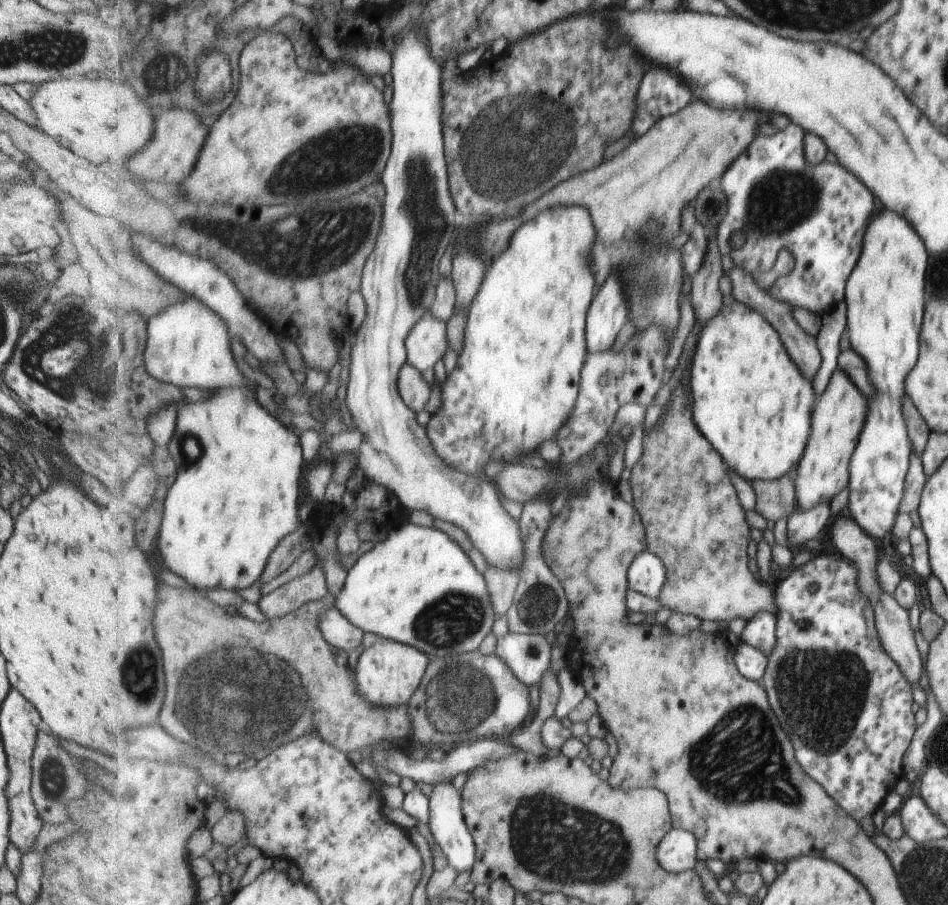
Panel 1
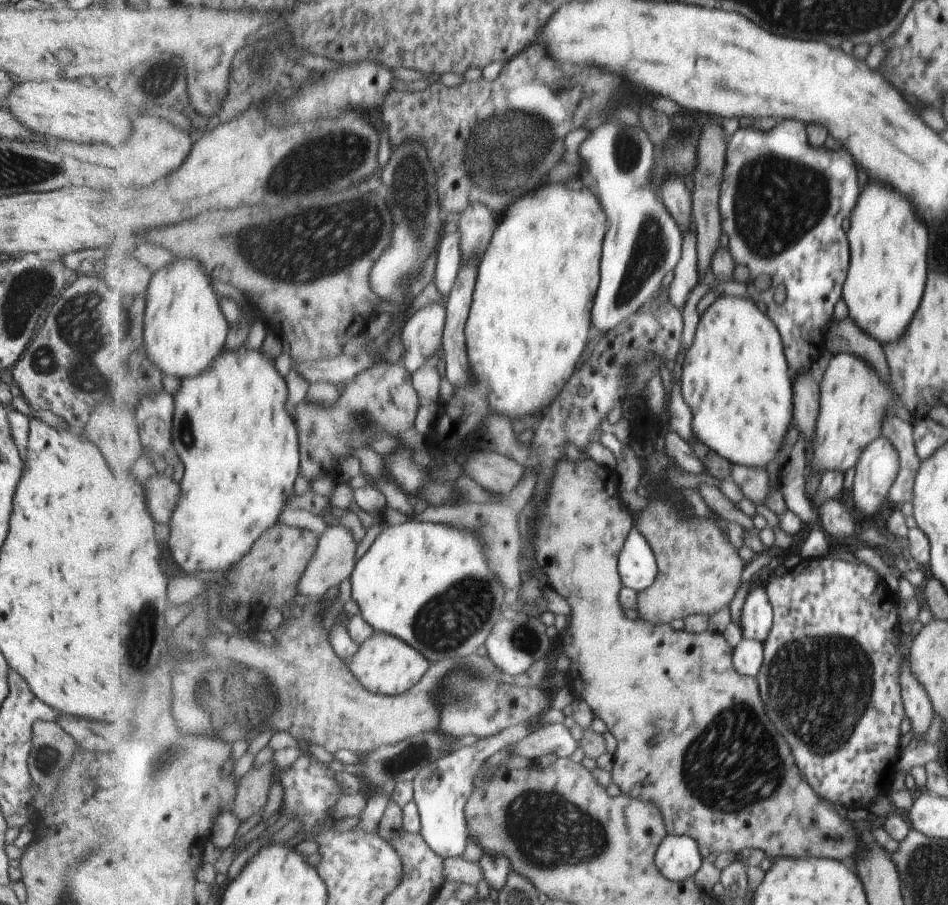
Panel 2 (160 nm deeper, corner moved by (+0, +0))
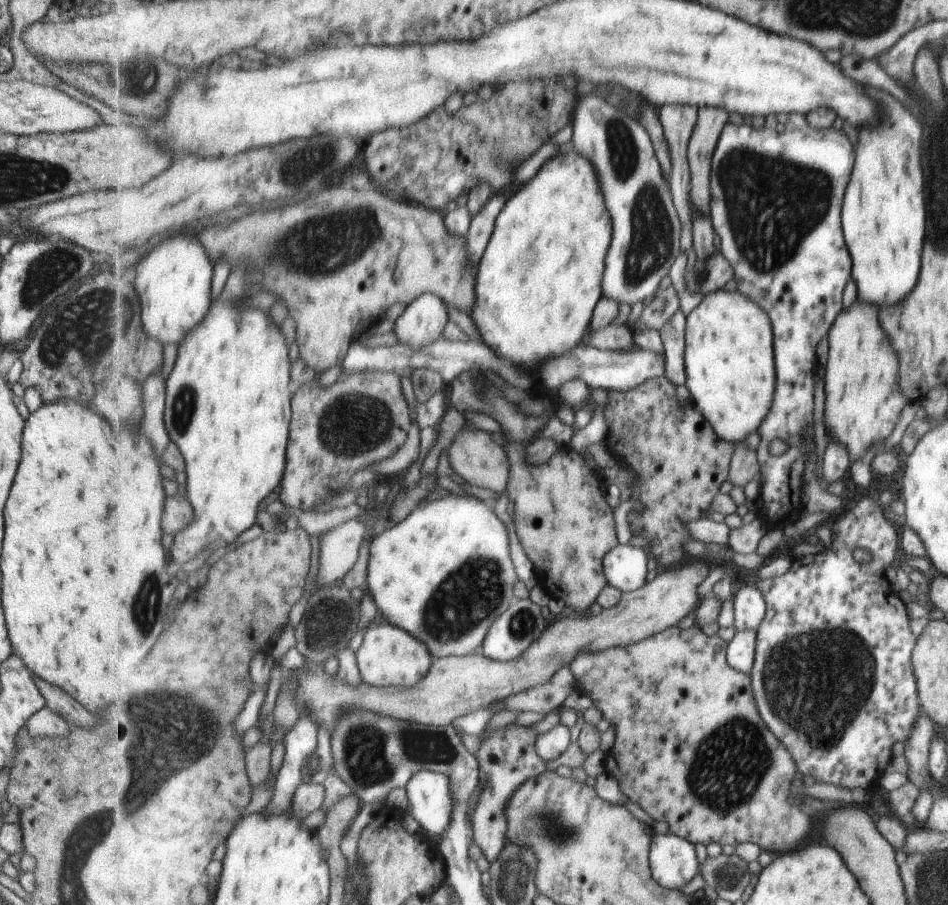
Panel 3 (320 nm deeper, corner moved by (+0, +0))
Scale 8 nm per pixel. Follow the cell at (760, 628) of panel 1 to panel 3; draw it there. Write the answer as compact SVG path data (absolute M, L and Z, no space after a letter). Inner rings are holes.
M748 583L735 594L734 608L737 631L758 631L766 618L768 603L765 594L756 585Z

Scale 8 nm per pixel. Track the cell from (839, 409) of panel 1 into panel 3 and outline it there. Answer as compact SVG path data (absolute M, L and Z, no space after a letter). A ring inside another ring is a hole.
M855 300L852 306L841 310L830 327L829 351L825 362L825 411L826 435L841 442L848 450L852 462L862 458L874 443L884 441L894 430L902 408L911 400L902 392L899 385L899 358L889 341L879 319L879 308Z

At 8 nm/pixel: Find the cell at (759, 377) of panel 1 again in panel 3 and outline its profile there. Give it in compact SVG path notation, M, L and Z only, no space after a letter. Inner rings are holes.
M720 289L714 293L707 293L702 304L688 316L687 324L687 355L686 355L686 368L687 368L687 386L692 394L692 401L698 410L705 414L705 417L714 425L719 437L726 439L730 442L735 442L737 446L743 443L743 440L748 438L748 434L752 432L759 432L762 423L769 416L770 411L773 409L774 399L777 394L778 386L778 369L777 369L777 345L776 345L776 328L773 324L771 314L759 302L751 299L742 291L726 291Z

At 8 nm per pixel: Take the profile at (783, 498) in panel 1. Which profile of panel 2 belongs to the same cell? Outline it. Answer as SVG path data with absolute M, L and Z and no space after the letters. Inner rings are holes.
M736 465L733 470L733 480L741 488L744 496L756 504L766 504L770 494L770 474L764 468L750 468Z

